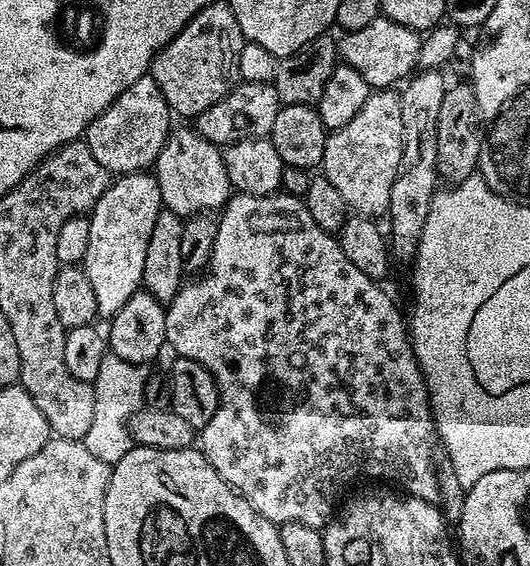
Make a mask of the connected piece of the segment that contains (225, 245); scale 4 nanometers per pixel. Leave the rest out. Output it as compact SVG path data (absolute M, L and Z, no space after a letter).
M241 193L231 194L226 200L226 206L221 208L220 214L217 216L216 222L216 241L212 245L212 253L210 254L210 262L206 264L204 270L191 281L183 282L182 288L176 293L176 297L166 307L166 341L169 350L174 350L175 356L183 359L191 359L200 365L204 365L204 369L208 369L208 373L214 379L214 384L218 387L218 408L216 413L212 413L212 421L208 421L208 425L201 428L200 431L200 450L202 456L206 458L212 465L212 469L216 469L216 473L220 473L220 477L224 477L224 481L229 487L239 491L241 495L248 501L248 505L252 505L252 509L256 509L256 513L260 513L268 521L272 521L275 525L283 523L299 523L305 527L325 528L335 514L334 495L338 495L342 491L345 483L350 483L353 479L395 479L399 483L401 490L407 495L414 495L417 499L423 499L429 503L437 504L439 497L438 478L434 472L434 453L436 450L436 428L434 425L434 416L430 409L430 395L426 392L426 377L422 373L422 368L418 365L418 358L414 356L414 348L410 345L410 337L408 334L408 323L398 312L398 307L381 291L379 284L375 280L369 279L364 273L360 273L360 269L356 269L356 265L352 265L352 261L348 261L348 257L344 257L344 249L339 245L337 238L331 232L320 229L320 225L316 225L316 221L312 221L312 217L308 213L305 202L297 195L288 195L285 193L275 193L273 195L244 195Z

